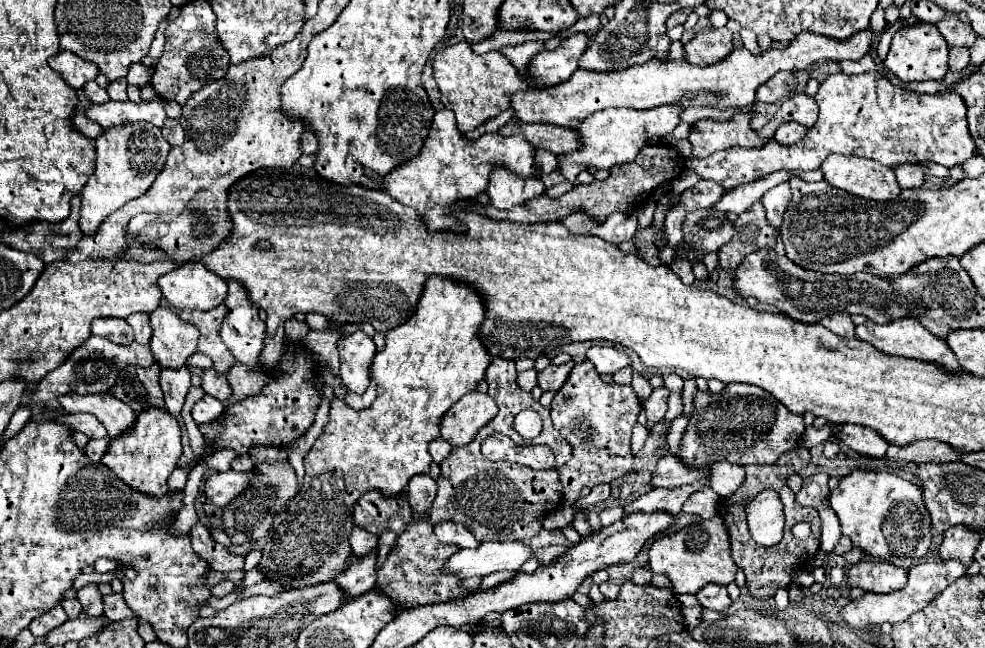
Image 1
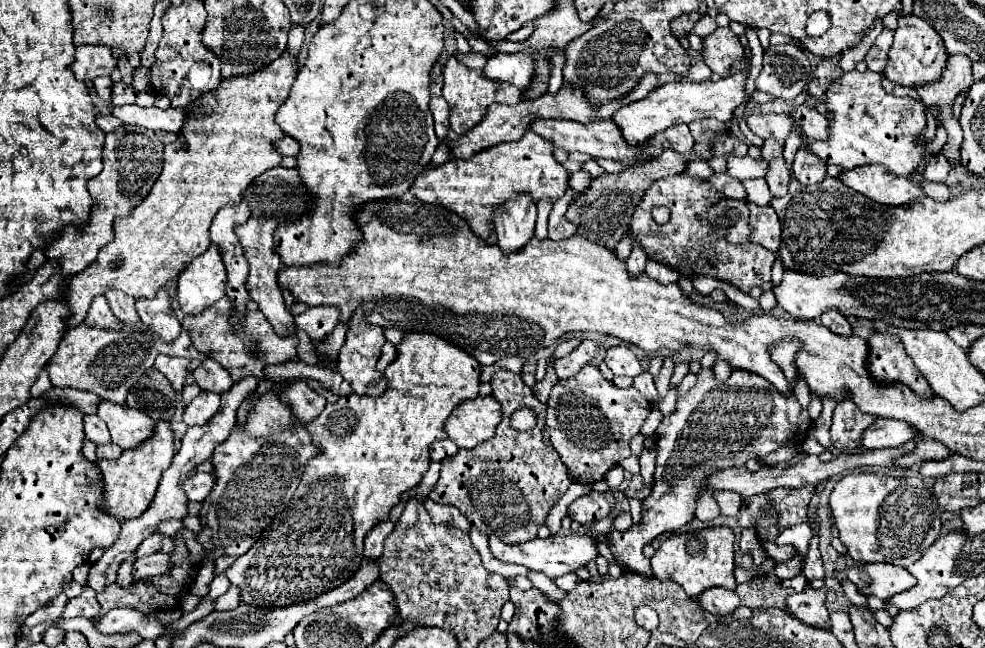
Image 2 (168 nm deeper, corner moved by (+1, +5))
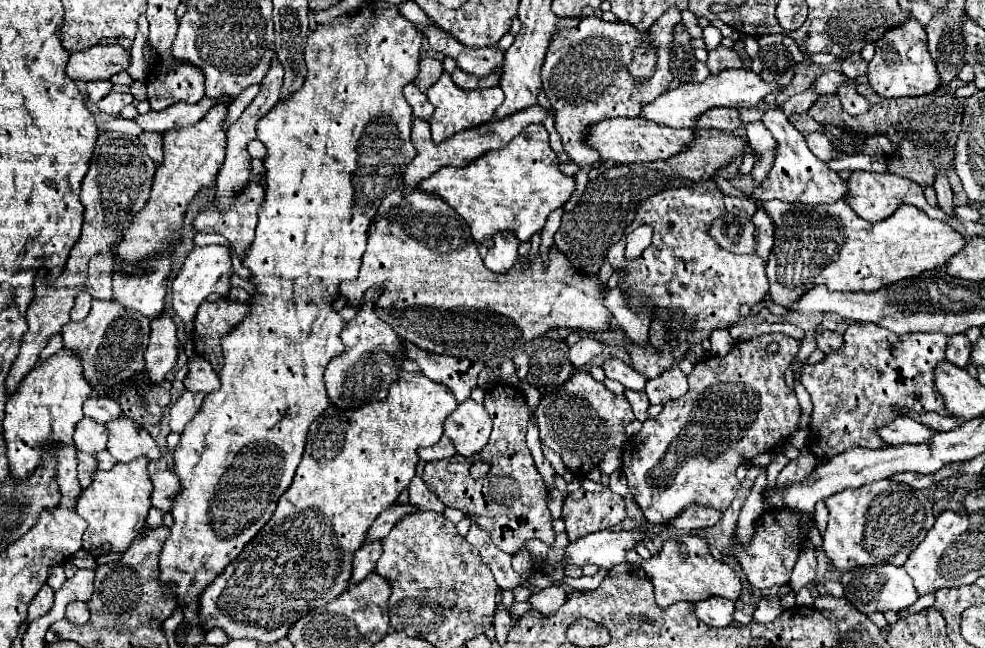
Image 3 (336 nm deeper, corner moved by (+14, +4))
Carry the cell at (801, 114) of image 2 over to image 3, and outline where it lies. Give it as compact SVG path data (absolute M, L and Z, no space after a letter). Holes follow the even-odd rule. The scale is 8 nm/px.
M810 132L810 134L806 134L806 142L808 142L808 148L812 150L812 154L816 158L820 158L822 162L828 162L828 160L834 158L832 142L828 140L828 136L824 132Z

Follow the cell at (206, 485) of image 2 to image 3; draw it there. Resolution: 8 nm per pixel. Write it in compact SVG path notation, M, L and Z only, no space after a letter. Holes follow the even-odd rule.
M170 470L156 472L156 474L152 474L152 484L154 484L154 490L150 496L152 506L160 508L162 512L168 512L172 508L172 498L174 498L176 490L180 490L180 482L178 482L176 474Z

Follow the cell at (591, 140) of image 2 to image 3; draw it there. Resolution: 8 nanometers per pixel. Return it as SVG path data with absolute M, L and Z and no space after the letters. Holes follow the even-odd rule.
M610 118L610 120L598 122L596 126L592 126L586 142L592 148L596 148L602 158L610 158L616 164L668 160L670 156L676 156L682 150L686 150L690 142L694 142L694 128L676 130L676 128L650 122L646 118Z

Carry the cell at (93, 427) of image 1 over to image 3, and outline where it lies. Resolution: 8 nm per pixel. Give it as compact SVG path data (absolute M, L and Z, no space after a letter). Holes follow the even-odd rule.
M82 418L76 426L74 432L74 444L76 450L80 452L100 452L106 450L106 442L108 442L108 434L106 434L106 426L94 422L92 418Z

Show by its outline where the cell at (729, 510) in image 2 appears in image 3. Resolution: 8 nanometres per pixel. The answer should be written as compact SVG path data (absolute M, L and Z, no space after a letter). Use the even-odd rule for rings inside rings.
M762 334L746 342L736 342L726 356L700 360L688 376L690 390L682 398L666 402L664 410L654 420L648 418L642 424L642 430L626 440L626 446L622 448L622 474L626 476L628 490L646 522L668 522L694 502L724 512L740 488L740 482L734 476L738 464L786 444L786 438L800 422L800 404L794 390L790 390L784 380L786 368L796 358L798 348L800 342L786 334ZM770 342L780 344L778 354L774 356L766 354L766 346Z

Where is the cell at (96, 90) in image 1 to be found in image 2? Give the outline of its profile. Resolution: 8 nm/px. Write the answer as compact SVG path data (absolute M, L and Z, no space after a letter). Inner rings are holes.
M97 77L93 79L93 87L97 91L97 95L103 99L103 101L111 101L111 87L113 87L113 81L111 77Z

